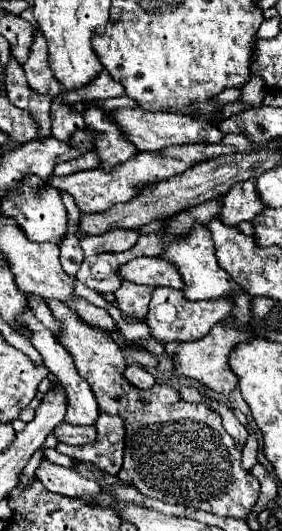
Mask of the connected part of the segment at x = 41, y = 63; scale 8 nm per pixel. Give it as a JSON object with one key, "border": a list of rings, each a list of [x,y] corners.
{"border":[[[36,31],[34,35],[34,43],[30,47],[30,55],[28,61],[22,65],[26,71],[26,79],[28,85],[42,93],[42,95],[50,95],[56,97],[62,91],[62,85],[58,85],[58,81],[54,81],[54,75],[50,73],[50,65],[48,65],[48,51],[46,51],[46,39],[42,37],[40,31]]]}

